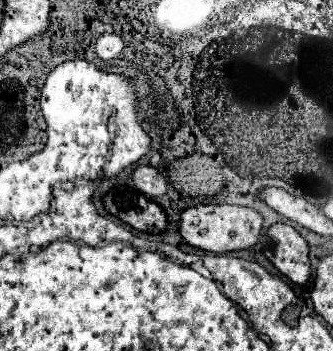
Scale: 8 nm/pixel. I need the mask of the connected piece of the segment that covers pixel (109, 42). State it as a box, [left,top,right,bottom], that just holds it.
[95,35,123,61]

